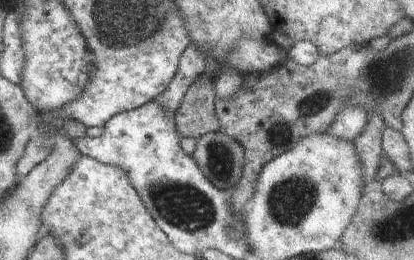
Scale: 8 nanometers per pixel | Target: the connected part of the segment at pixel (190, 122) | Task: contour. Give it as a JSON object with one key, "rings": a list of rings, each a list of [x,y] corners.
{"rings":[[[204,74],[189,85],[173,115],[182,137],[196,140],[204,134],[219,131],[221,127],[215,112],[215,97],[213,80],[209,80]]]}

